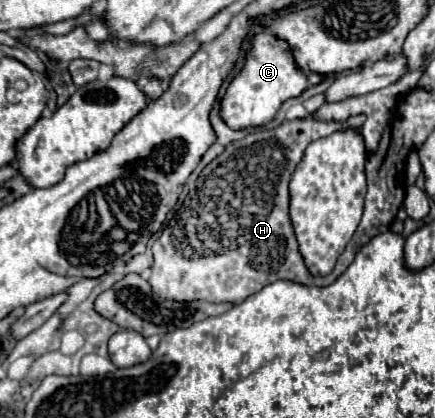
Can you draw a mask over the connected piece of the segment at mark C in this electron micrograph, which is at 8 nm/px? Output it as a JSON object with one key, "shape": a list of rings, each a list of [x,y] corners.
{"shape":[[[257,33],[241,73],[229,83],[227,93],[221,99],[221,117],[231,129],[267,125],[287,99],[299,97],[307,87],[307,77],[297,67],[289,45],[273,33]]]}

